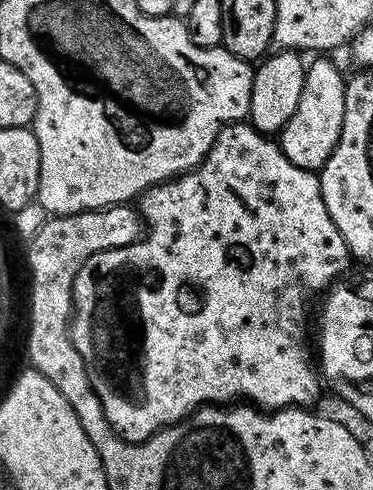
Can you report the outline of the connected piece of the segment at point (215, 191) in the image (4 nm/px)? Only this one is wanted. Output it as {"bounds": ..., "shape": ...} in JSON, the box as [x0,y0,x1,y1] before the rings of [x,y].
{"bounds":[72,123,347,443],"shape":[[[235,123],[222,126],[222,130],[214,136],[214,142],[206,152],[206,156],[193,169],[179,174],[173,180],[162,181],[158,185],[151,186],[141,194],[141,201],[140,216],[146,228],[144,236],[131,245],[105,249],[92,254],[80,267],[72,287],[74,309],[80,308],[80,299],[92,299],[92,309],[90,309],[92,355],[85,357],[83,361],[88,361],[86,373],[92,373],[92,380],[94,375],[100,375],[104,389],[112,393],[108,399],[104,399],[104,395],[98,397],[110,428],[123,441],[137,443],[147,441],[159,429],[177,425],[183,420],[184,403],[190,414],[209,403],[230,403],[235,399],[253,403],[266,411],[290,406],[313,406],[313,401],[318,397],[320,373],[312,356],[311,342],[310,345],[306,342],[306,312],[309,311],[309,301],[314,296],[317,298],[323,290],[335,284],[334,276],[345,267],[347,257],[346,245],[342,242],[337,227],[332,223],[324,207],[318,173],[293,165],[284,155],[281,144],[267,134],[259,133],[253,125]]]}

